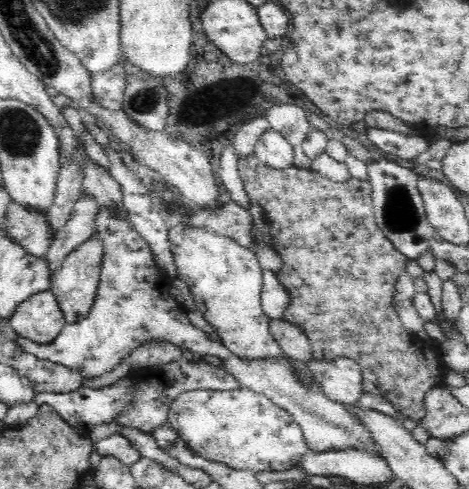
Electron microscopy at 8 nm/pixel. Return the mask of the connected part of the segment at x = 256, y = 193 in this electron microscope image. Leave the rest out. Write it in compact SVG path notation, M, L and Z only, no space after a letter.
M248 154L244 158L241 158L239 160L238 170L240 170L240 177L242 178L243 185L246 187L250 201L254 201L254 204L262 209L262 217L266 221L266 233L270 233L270 246L272 246L274 252L278 253L279 268L275 271L276 277L282 283L282 287L286 289L287 294L287 306L286 310L283 311L282 320L296 325L296 327L302 329L302 332L306 333L306 337L310 341L312 358L320 361L334 361L337 358L346 357L352 361L356 361L360 365L360 371L364 375L363 393L381 398L385 402L390 402L400 414L420 422L426 416L426 394L430 389L434 389L441 384L449 369L442 360L439 343L432 340L418 340L408 329L404 328L394 308L394 284L396 284L400 272L404 270L404 266L407 265L409 259L394 246L394 243L389 238L386 238L381 227L377 225L371 195L371 184L369 181L350 178L348 181L336 182L321 176L312 168L302 169L295 166L288 166L282 169L275 169L265 165L254 154Z

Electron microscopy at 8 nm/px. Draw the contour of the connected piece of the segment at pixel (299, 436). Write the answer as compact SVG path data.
M244 387L234 390L189 390L170 406L168 423L186 445L204 458L225 462L234 470L254 473L288 470L310 451L301 426L264 394Z

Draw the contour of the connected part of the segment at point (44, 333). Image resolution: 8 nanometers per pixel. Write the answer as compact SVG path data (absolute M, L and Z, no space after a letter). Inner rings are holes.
M51 289L30 295L20 302L7 321L14 332L34 342L50 342L67 323Z

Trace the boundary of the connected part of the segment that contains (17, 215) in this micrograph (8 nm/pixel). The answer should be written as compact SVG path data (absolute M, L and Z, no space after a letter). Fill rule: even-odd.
M12 201L7 210L6 229L30 254L45 255L56 234L48 219L49 208L36 210Z

